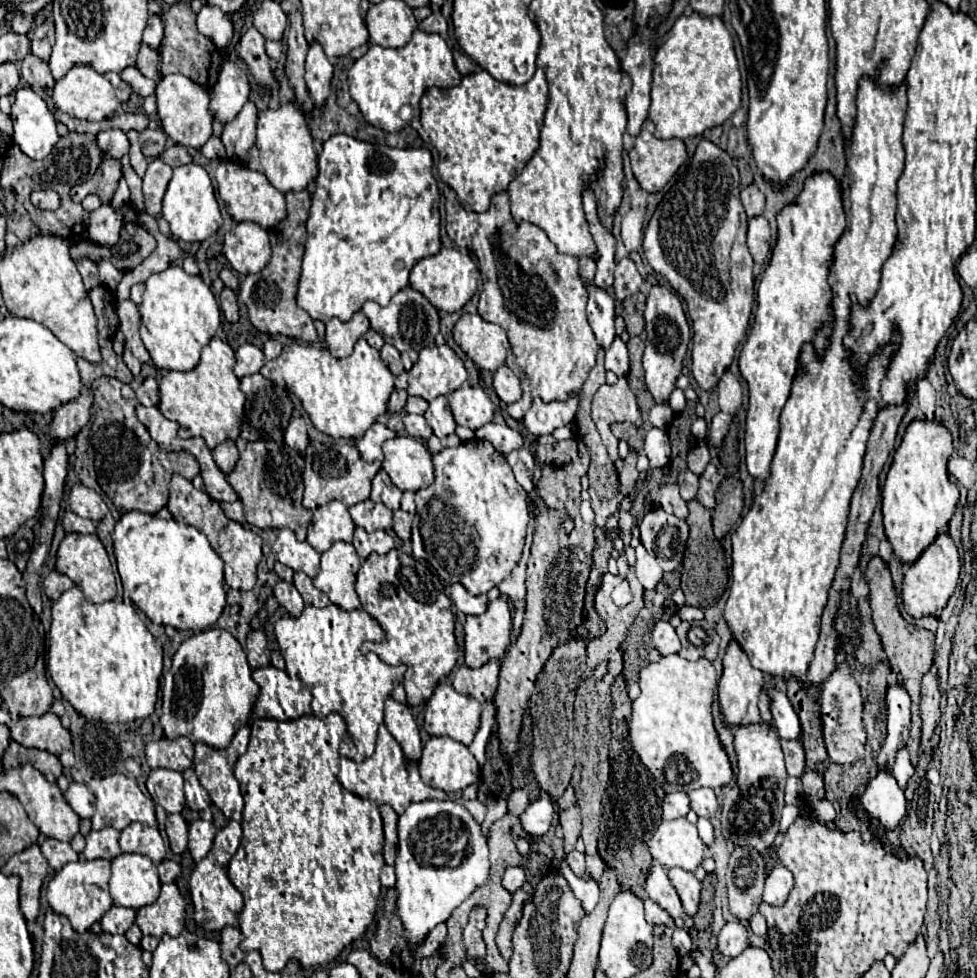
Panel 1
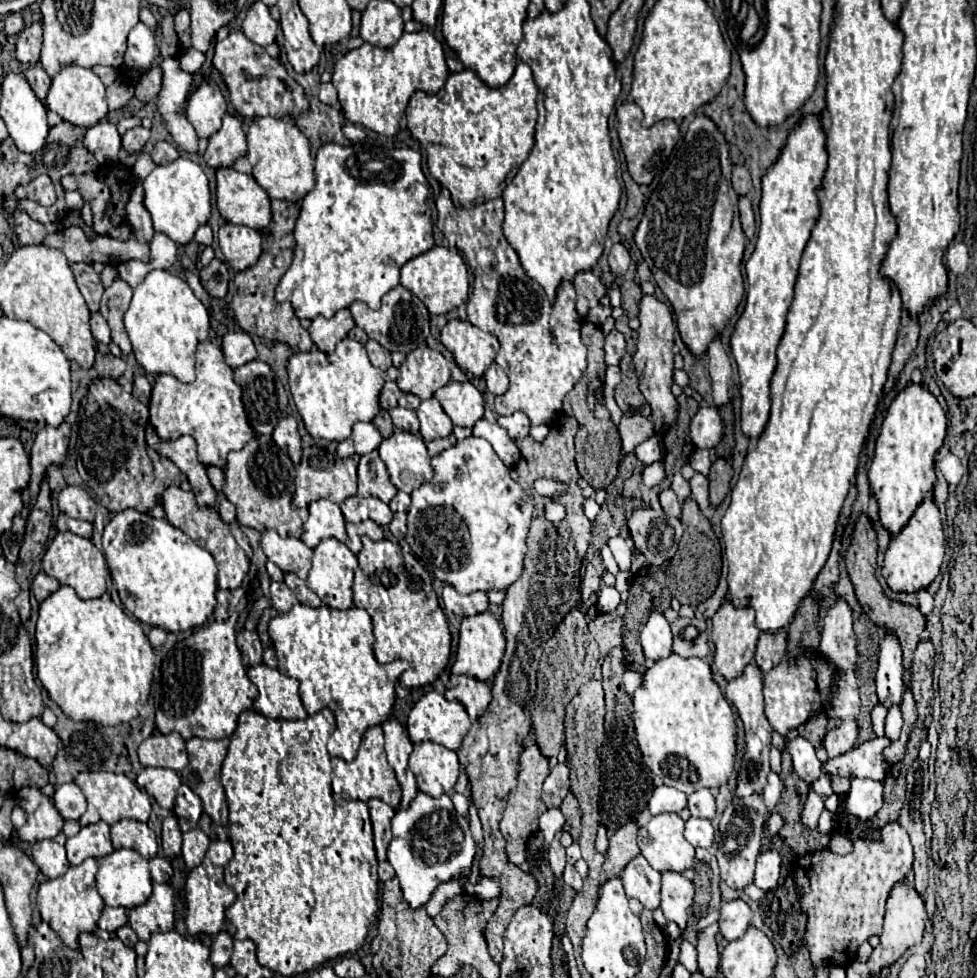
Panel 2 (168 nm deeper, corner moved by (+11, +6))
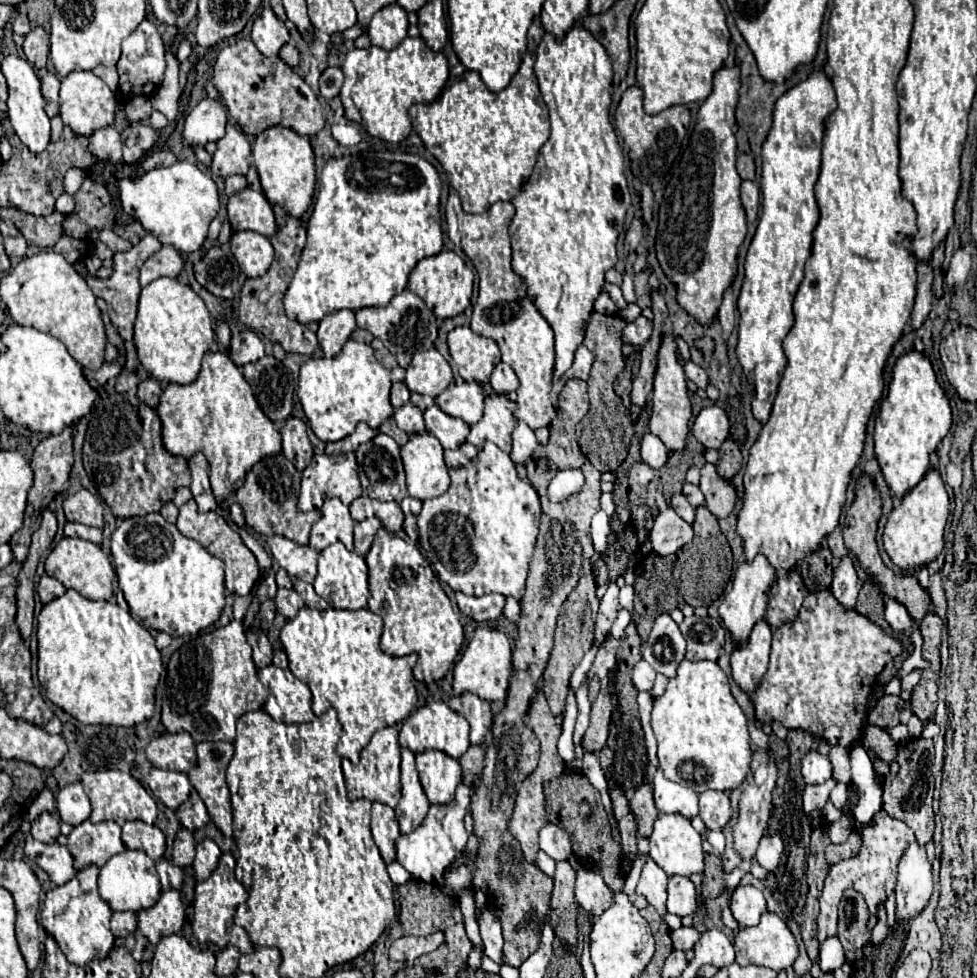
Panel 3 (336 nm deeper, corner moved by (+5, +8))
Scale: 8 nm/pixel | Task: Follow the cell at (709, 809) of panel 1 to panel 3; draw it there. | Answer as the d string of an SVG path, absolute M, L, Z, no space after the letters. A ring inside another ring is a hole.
M706 790L700 794L700 818L704 820L706 828L724 830L724 826L730 822L730 816L732 806L728 794L718 790Z

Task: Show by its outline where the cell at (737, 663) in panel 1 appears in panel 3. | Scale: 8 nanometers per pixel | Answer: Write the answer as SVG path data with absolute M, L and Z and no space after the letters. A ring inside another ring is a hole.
M758 554L752 562L740 562L734 582L732 582L732 590L726 594L722 606L720 606L720 616L724 620L724 626L730 630L730 634L734 636L736 644L744 642L750 634L750 630L754 628L754 624L766 614L766 602L768 602L768 590L770 586L776 582L776 574L774 574L774 566L770 566L770 562L766 562L764 554Z

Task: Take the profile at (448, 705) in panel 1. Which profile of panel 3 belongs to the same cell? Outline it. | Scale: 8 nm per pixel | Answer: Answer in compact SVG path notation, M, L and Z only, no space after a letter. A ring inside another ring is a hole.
M432 702L428 706L422 706L418 710L414 710L404 724L400 726L400 734L398 734L398 742L402 748L420 754L426 750L440 750L452 758L460 758L466 750L468 750L468 722L466 718L462 718L460 714L452 712L444 702Z

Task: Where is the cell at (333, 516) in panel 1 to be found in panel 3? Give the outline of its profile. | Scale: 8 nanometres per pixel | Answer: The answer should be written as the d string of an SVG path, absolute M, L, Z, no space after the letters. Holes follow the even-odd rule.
M328 498L320 512L322 518L312 526L308 546L320 552L334 542L342 542L348 550L354 550L352 548L354 520L348 512L348 506L344 506L338 498Z

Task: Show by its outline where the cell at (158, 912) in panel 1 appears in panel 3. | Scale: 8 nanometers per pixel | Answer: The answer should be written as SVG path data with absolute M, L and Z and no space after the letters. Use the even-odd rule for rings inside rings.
M178 890L162 892L160 900L146 910L138 912L138 930L148 942L158 944L164 936L178 934L184 924L184 906Z

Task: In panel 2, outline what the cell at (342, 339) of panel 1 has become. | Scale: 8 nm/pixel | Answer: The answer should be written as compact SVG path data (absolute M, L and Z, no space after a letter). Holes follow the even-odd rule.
M348 308L338 310L332 318L324 318L324 316L316 316L312 320L310 336L314 340L314 344L322 350L322 352L332 352L336 348L336 344L348 336L348 332L354 328L354 320Z

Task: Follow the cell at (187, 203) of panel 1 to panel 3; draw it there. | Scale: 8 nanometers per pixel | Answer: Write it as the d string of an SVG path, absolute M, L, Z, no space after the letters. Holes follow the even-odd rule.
M176 162L170 168L154 168L142 176L120 180L120 202L122 210L132 218L136 218L146 232L154 234L160 240L160 244L174 246L178 252L196 252L204 244L208 234L208 224L212 222L212 218L220 208L218 188L214 180L190 162Z

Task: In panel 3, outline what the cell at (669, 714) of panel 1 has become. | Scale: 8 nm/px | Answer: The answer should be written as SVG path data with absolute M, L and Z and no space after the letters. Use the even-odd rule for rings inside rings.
M684 660L678 666L676 678L670 678L666 692L654 700L652 730L658 740L658 762L664 770L664 776L682 786L692 788L698 794L706 792L706 790L730 792L730 790L738 788L750 772L752 748L750 748L750 734L746 728L746 714L736 704L736 700L730 692L728 678L716 662Z

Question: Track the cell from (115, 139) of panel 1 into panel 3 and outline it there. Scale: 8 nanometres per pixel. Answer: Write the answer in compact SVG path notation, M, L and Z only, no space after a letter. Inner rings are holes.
M106 126L106 128L96 130L90 136L90 152L102 162L112 162L112 164L122 162L120 132L116 132L114 126Z

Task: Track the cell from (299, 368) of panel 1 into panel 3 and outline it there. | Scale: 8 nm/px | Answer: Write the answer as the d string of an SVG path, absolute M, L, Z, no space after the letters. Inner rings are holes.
M348 340L338 358L312 358L300 368L298 398L314 434L324 442L336 442L352 434L358 422L378 428L394 414L390 404L390 372L374 358L368 344Z

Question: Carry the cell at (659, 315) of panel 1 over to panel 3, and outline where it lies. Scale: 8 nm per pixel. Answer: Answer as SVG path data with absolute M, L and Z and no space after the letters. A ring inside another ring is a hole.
M664 336L660 352L658 352L658 370L656 370L656 378L654 378L652 414L650 414L650 422L648 422L650 432L666 444L668 452L682 450L686 444L686 436L688 436L690 416L692 416L692 410L690 410L690 398L688 398L688 390L686 390L686 376L684 376L682 366L676 360L676 342L672 336Z

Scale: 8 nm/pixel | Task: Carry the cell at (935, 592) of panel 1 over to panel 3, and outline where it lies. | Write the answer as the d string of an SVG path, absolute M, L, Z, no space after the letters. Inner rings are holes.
M930 468L926 472L926 478L922 478L922 482L914 486L914 490L908 490L900 500L896 500L892 512L888 514L882 540L892 562L902 570L912 570L934 560L944 548L944 526L948 514L950 514L948 492L944 488L940 472Z

